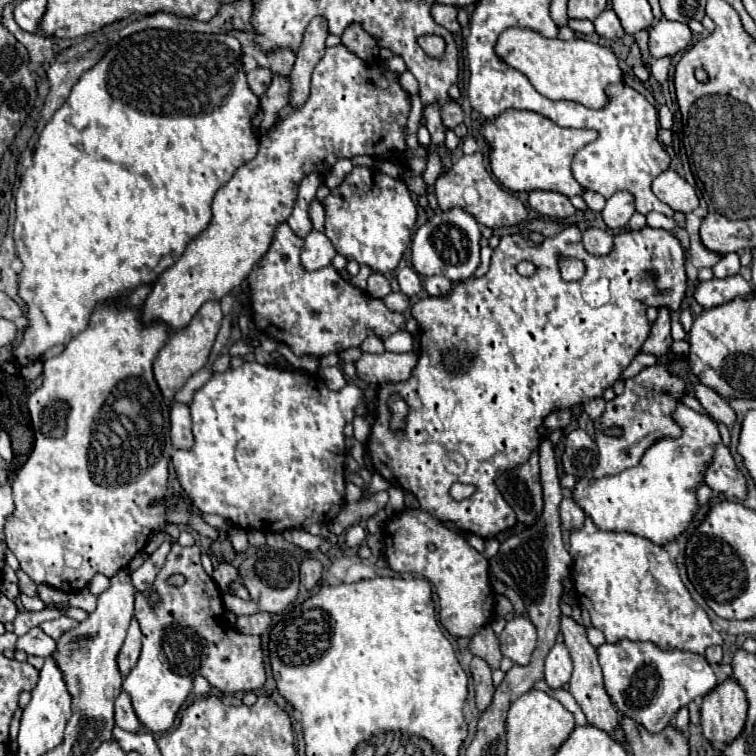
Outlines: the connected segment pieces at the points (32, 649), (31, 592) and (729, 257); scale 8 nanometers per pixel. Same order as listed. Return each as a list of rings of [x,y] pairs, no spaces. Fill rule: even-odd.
[[[39,628],[29,630],[25,636],[21,636],[15,644],[15,650],[25,652],[27,656],[41,656],[47,658],[55,650],[55,640],[51,640],[47,634],[43,634]]]
[[[17,570],[17,576],[19,576],[19,590],[31,598],[37,598],[37,584],[23,570]]]
[[[729,253],[722,257],[719,262],[713,266],[712,271],[715,278],[725,278],[737,274],[741,269],[740,258],[736,253]]]

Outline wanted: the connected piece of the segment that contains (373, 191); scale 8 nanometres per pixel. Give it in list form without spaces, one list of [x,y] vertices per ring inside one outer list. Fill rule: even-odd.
[[[355,166],[345,180],[323,200],[325,236],[337,254],[357,264],[367,264],[373,272],[395,270],[411,242],[411,230],[417,222],[417,206],[403,180],[383,174],[379,168]]]

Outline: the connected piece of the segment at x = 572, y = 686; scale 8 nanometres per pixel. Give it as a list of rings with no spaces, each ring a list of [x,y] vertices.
[[[561,616],[561,634],[565,636],[565,644],[571,652],[571,658],[573,658],[573,676],[569,680],[569,692],[573,694],[573,698],[577,700],[577,704],[581,706],[581,710],[585,712],[587,716],[587,722],[609,732],[611,736],[615,736],[625,748],[625,740],[623,740],[623,732],[621,732],[621,726],[619,726],[619,714],[617,710],[613,708],[613,704],[609,702],[609,696],[605,694],[605,688],[603,688],[603,676],[601,676],[601,666],[597,662],[597,652],[595,652],[595,646],[587,640],[587,630],[573,622],[569,616]]]

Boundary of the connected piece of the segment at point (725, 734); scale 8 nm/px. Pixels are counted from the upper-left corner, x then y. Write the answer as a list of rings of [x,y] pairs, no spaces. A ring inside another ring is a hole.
[[[735,678],[717,684],[701,702],[701,728],[709,742],[729,744],[741,734],[745,718],[747,698]]]

